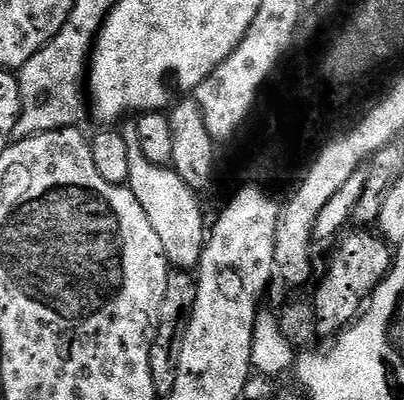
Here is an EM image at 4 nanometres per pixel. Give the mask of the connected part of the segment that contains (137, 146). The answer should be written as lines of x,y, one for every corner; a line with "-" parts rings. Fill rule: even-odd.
124,123
121,131
129,148
129,178
126,187
130,188
137,202
141,202
141,210
145,210
153,230
157,230
157,238
161,238
161,246
165,246
168,265
179,270
198,269
201,254
209,239
209,224
203,221
200,197
170,167
154,164
145,158
134,123

